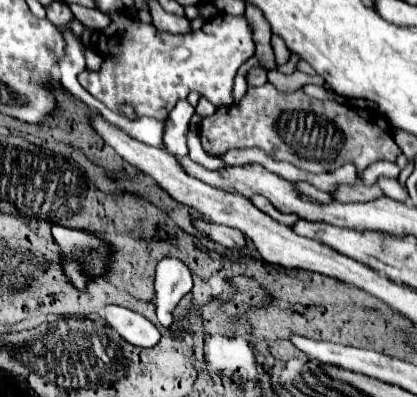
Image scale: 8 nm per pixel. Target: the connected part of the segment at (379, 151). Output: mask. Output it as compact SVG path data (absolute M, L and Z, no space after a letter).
M271 83L249 87L237 105L217 107L213 115L201 121L199 137L205 153L211 157L223 157L231 149L259 147L269 157L287 161L313 175L335 171L347 163L353 163L361 175L371 163L395 161L401 155L381 113L345 107L335 101L317 101L303 91L285 95Z

